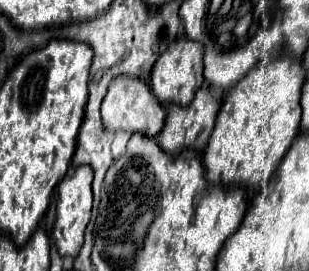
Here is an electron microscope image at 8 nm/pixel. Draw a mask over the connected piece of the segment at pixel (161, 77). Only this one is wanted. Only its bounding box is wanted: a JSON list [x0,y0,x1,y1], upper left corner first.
[151,39,203,105]

